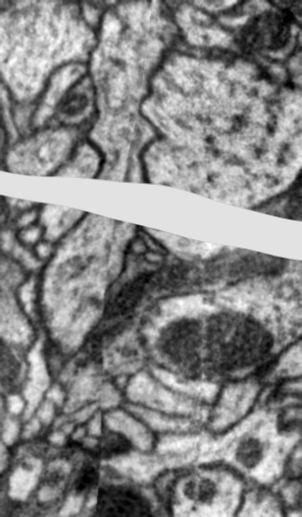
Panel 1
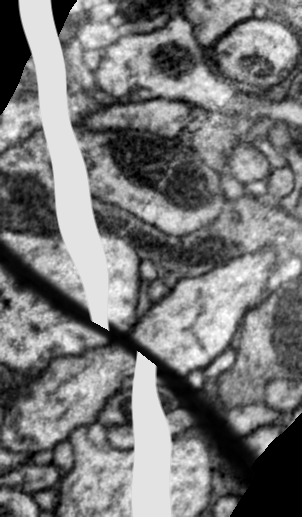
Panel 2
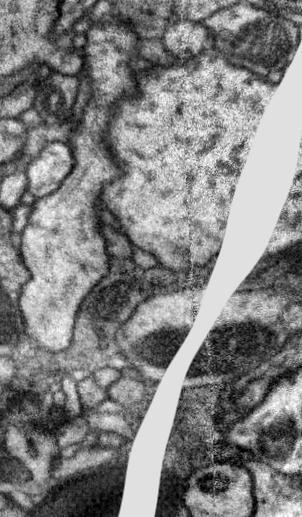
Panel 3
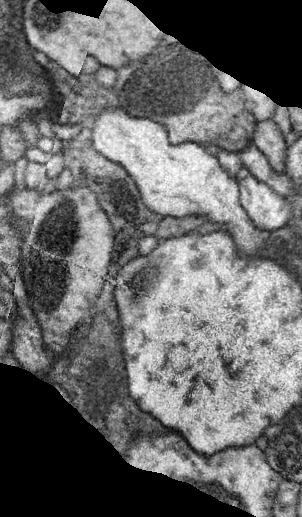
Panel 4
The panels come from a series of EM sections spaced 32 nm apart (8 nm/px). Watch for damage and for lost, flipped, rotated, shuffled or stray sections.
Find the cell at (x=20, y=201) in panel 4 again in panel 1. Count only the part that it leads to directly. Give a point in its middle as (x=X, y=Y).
(x=143, y=390)

